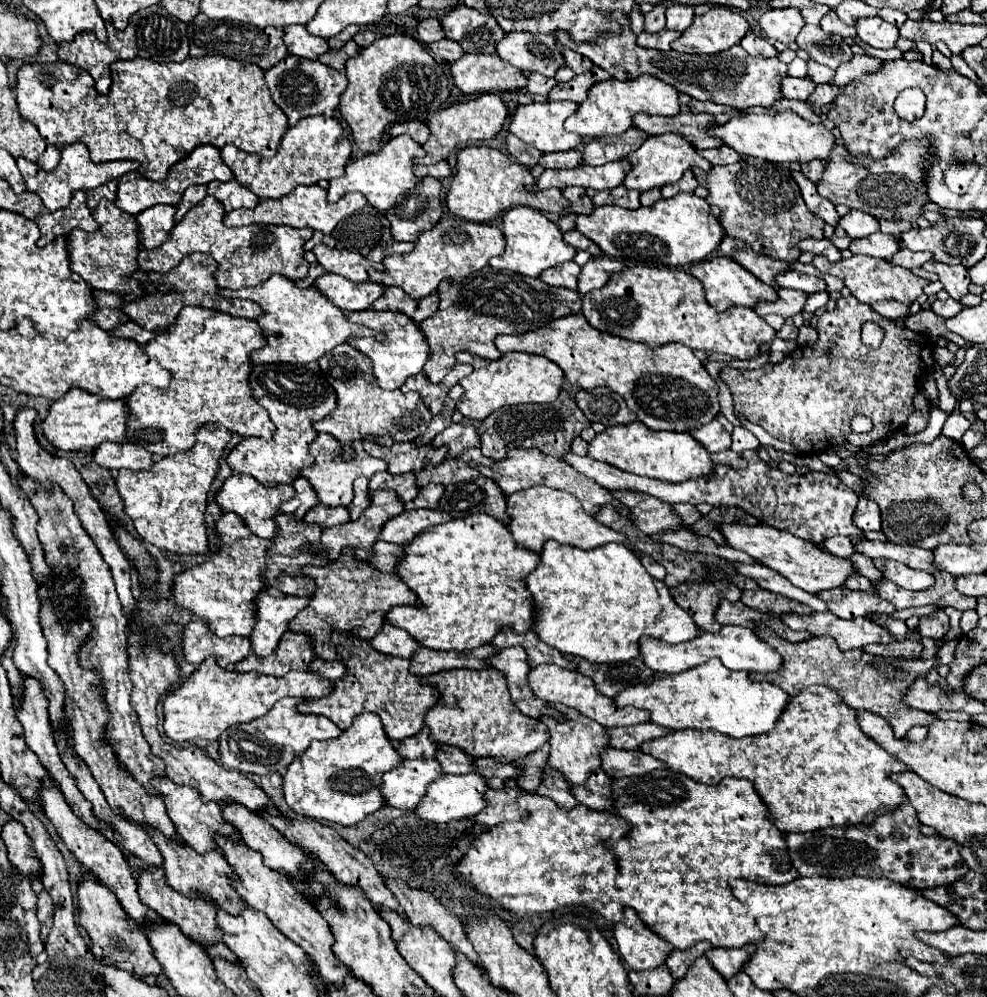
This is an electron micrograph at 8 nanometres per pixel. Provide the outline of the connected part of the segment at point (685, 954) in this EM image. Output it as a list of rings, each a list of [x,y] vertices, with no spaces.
[[[699,942],[699,944],[695,944],[695,946],[689,948],[689,950],[673,950],[673,952],[669,954],[669,958],[667,958],[667,966],[669,966],[673,978],[675,978],[675,980],[681,980],[681,978],[689,972],[691,964],[693,964],[699,956],[703,956],[707,950],[711,950],[711,948],[715,948],[715,946],[713,946],[713,944],[707,944],[707,942]]]

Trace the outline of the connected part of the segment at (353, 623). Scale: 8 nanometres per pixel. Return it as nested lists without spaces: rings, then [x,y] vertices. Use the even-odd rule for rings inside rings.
[[[351,548],[343,550],[343,554],[327,566],[303,568],[303,574],[315,578],[317,590],[311,596],[309,606],[291,620],[289,630],[305,632],[315,638],[315,652],[323,660],[337,660],[335,646],[331,644],[331,632],[335,628],[353,630],[357,636],[371,640],[385,622],[385,614],[391,606],[419,606],[419,598],[411,592],[411,588],[407,588],[407,584],[403,584],[399,574],[385,574],[371,568],[371,564],[357,560]]]

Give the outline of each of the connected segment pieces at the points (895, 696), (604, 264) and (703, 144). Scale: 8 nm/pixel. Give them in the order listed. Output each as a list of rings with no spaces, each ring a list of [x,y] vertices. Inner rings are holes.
[[[761,626],[757,630],[757,636],[763,638],[767,644],[771,644],[783,656],[783,668],[779,670],[777,686],[781,686],[789,696],[799,694],[803,688],[811,684],[827,684],[835,688],[851,708],[867,710],[885,718],[895,730],[897,738],[907,736],[907,732],[913,726],[929,728],[933,720],[939,720],[935,714],[911,708],[909,704],[903,702],[907,690],[917,680],[917,676],[923,678],[929,676],[929,672],[937,664],[937,656],[929,660],[905,660],[905,658],[883,658],[869,654],[865,650],[843,652],[829,636],[819,636],[799,644],[791,644],[789,640],[783,640],[779,634],[771,632],[769,626]]]
[[[599,256],[599,258],[589,260],[583,266],[581,276],[579,276],[579,294],[587,294],[589,290],[603,288],[609,282],[611,274],[621,272],[621,270],[623,270],[623,264],[613,258],[607,258],[607,256]]]
[[[691,111],[679,112],[677,116],[639,114],[639,116],[633,118],[633,124],[635,124],[635,128],[639,128],[643,132],[649,132],[649,134],[665,134],[665,132],[683,134],[699,150],[723,146],[723,140],[707,136],[709,126],[713,124],[711,114],[695,114]]]

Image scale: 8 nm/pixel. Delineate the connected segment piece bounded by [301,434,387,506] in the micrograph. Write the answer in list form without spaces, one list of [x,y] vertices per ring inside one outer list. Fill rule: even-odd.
[[[327,434],[317,436],[317,440],[311,444],[311,454],[315,456],[315,464],[311,468],[305,468],[301,472],[301,476],[305,476],[313,484],[321,504],[325,504],[325,506],[349,506],[353,500],[353,480],[355,478],[359,478],[359,476],[371,478],[375,472],[387,470],[387,462],[365,452],[363,442],[355,442],[353,450],[355,450],[355,458],[347,460],[339,440],[333,440],[333,436],[327,436]]]

